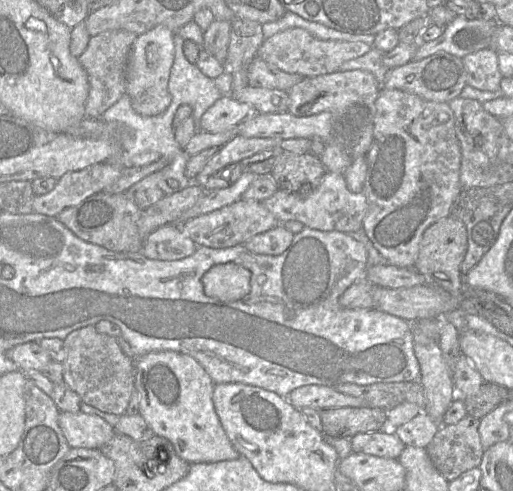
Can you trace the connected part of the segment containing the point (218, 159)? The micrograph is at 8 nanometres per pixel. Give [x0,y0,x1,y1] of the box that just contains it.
[195,135,279,184]

